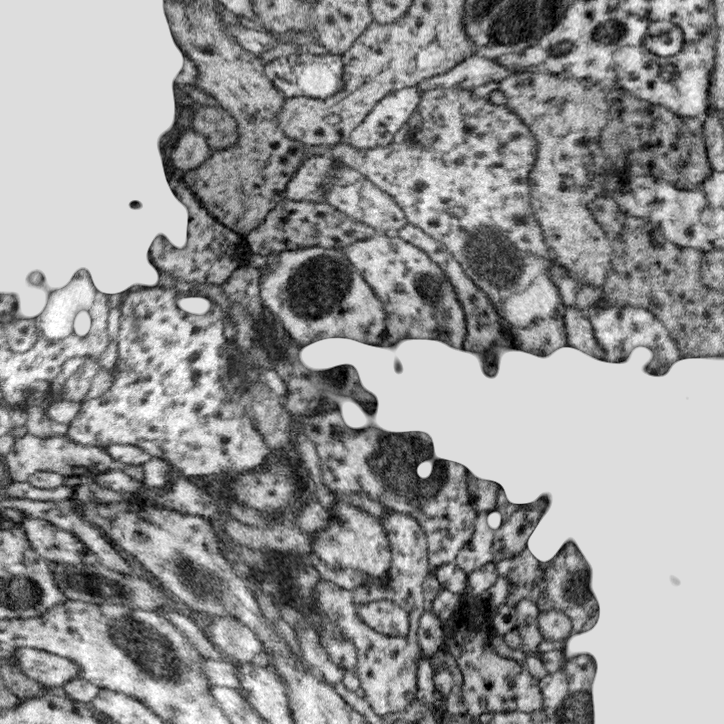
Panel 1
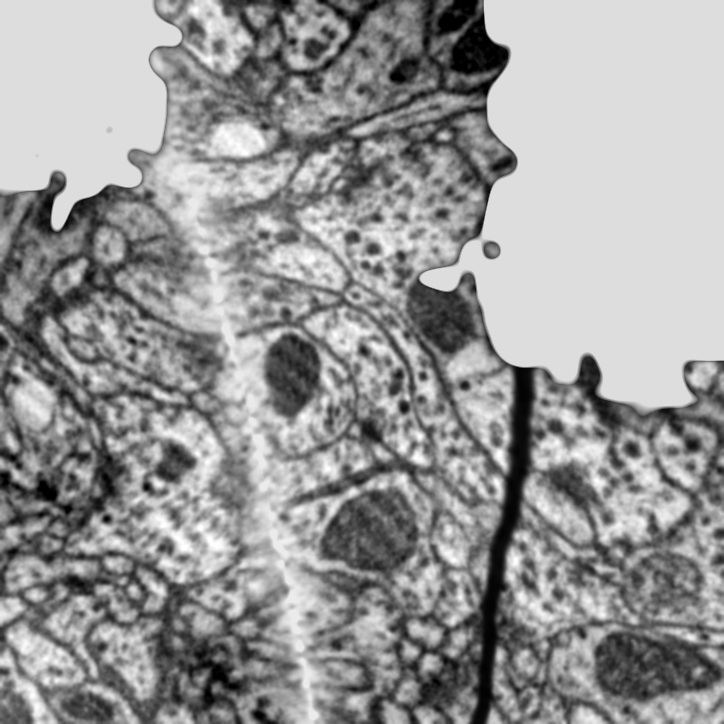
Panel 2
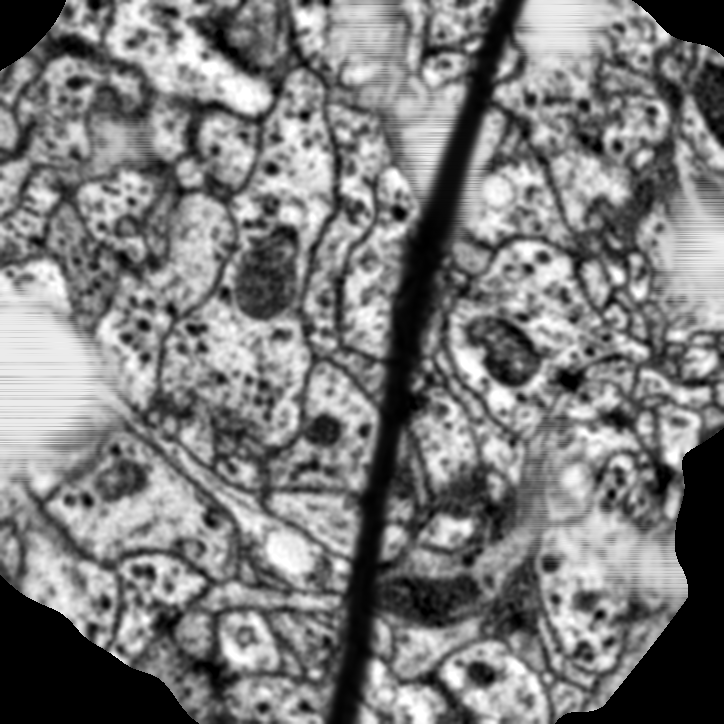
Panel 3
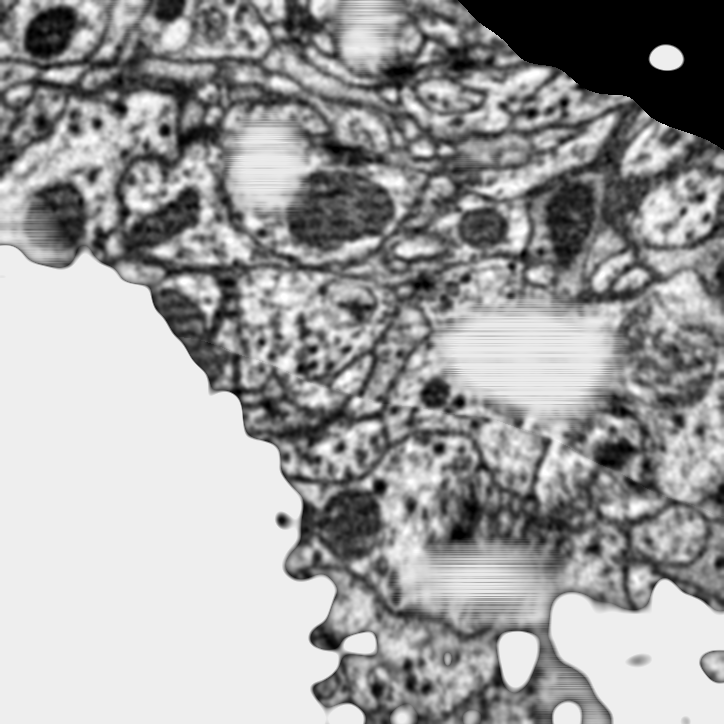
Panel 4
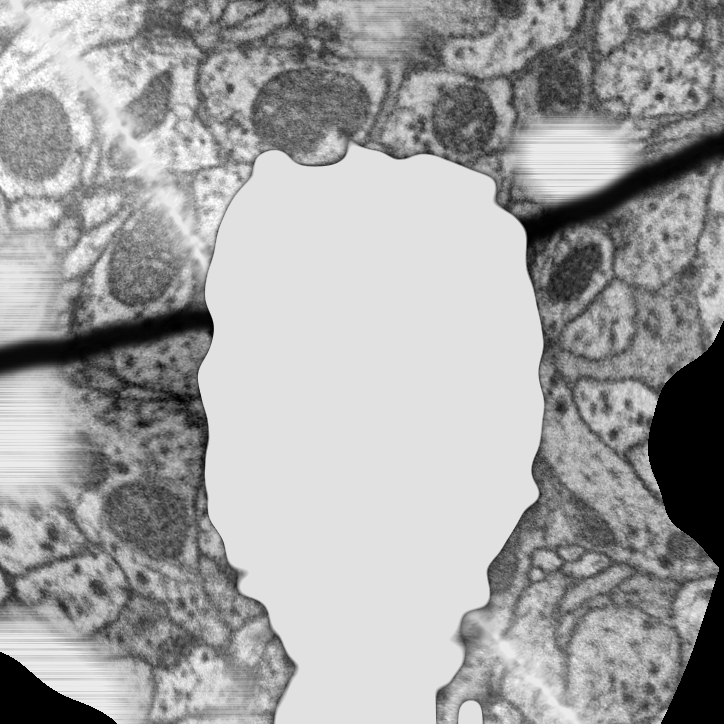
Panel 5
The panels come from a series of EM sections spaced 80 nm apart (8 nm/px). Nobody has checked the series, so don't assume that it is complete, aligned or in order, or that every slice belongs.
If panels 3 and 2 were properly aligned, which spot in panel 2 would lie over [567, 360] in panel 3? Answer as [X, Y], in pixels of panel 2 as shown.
[127, 497]

